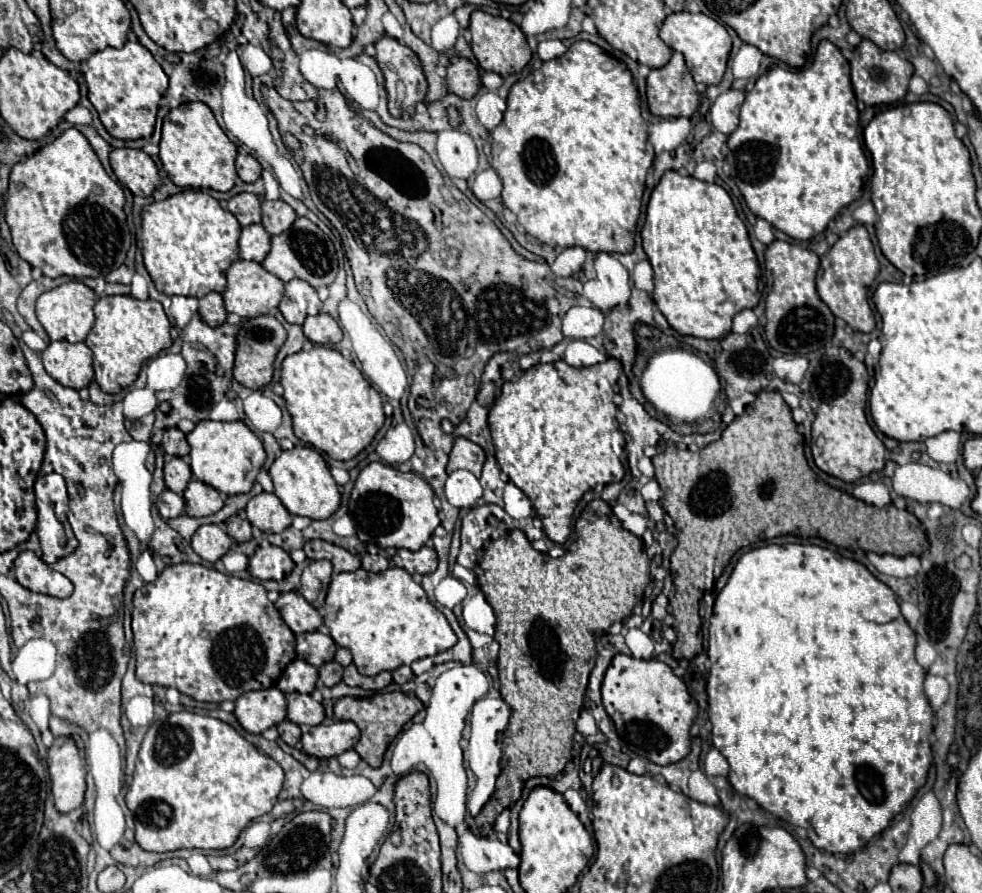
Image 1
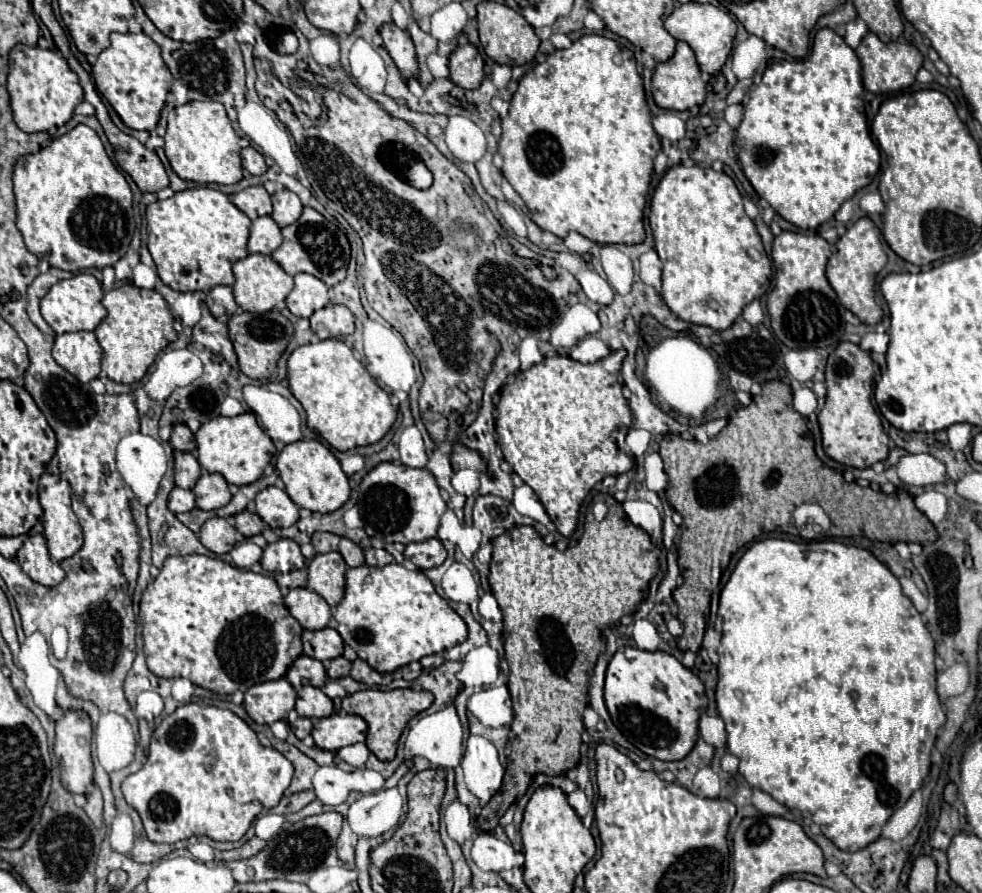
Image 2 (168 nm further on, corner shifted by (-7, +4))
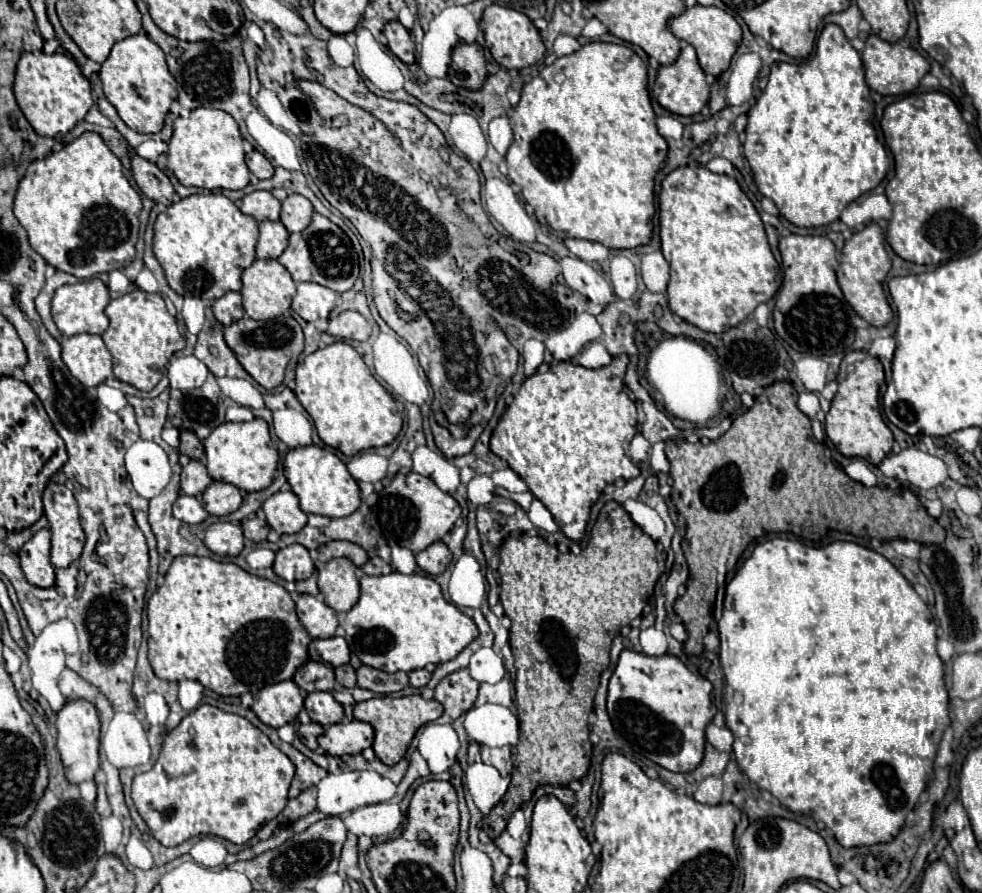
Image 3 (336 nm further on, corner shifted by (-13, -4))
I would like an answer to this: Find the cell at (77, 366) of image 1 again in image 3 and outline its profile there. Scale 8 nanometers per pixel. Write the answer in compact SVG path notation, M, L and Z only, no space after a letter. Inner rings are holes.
M96 334L70 336L62 344L62 360L84 386L98 386L112 374L112 356Z

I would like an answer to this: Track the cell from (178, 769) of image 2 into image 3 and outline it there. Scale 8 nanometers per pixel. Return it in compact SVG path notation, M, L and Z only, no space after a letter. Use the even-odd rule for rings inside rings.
M202 704L182 718L164 738L156 764L134 778L132 800L138 814L148 824L152 836L164 846L178 846L194 836L220 836L234 844L248 842L266 822L276 818L288 802L288 788L294 776L294 764L278 750L270 738L238 714Z

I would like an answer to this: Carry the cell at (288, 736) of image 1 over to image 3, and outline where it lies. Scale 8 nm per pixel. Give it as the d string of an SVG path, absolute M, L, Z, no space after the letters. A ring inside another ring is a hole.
M310 722L310 724L302 724L300 730L298 730L298 736L302 740L302 744L306 744L308 748L316 750L318 748L318 736L324 732L324 728L316 722Z

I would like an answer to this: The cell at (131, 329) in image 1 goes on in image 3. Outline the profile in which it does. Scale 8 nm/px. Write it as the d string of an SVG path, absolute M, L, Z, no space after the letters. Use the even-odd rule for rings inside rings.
M138 288L112 300L106 308L106 316L110 318L110 326L102 334L102 340L112 354L114 376L138 390L152 390L164 376L170 356L184 348L176 318L168 312L160 294L150 294Z

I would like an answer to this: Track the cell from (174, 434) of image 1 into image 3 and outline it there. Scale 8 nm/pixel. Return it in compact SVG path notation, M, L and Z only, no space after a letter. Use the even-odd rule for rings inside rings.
M180 430L180 446L178 446L178 450L180 450L180 454L186 454L192 460L202 460L202 456L204 456L202 442L190 430Z

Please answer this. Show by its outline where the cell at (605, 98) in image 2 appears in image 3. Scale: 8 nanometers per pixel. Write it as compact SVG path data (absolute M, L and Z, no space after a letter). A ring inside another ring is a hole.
M588 42L580 50L576 50L574 54L556 58L556 62L552 66L546 66L532 82L522 86L520 102L512 110L510 124L514 130L514 142L506 154L508 176L514 184L518 184L522 188L522 196L534 208L536 216L540 220L546 218L546 224L552 230L552 234L556 234L562 240L564 238L584 238L584 240L600 242L606 248L636 248L636 246L650 242L652 228L654 228L652 216L656 212L654 178L666 160L668 144L656 130L656 116L654 116L654 110L650 104L650 94L648 94L648 84L646 84L646 64L642 62L642 58L634 50L630 50L628 46L620 46L620 44Z

